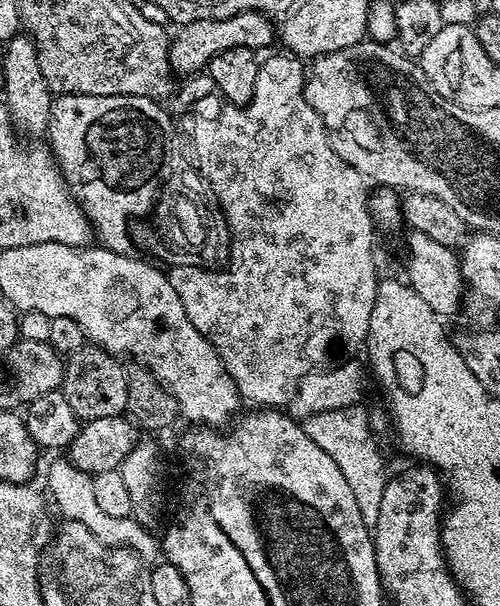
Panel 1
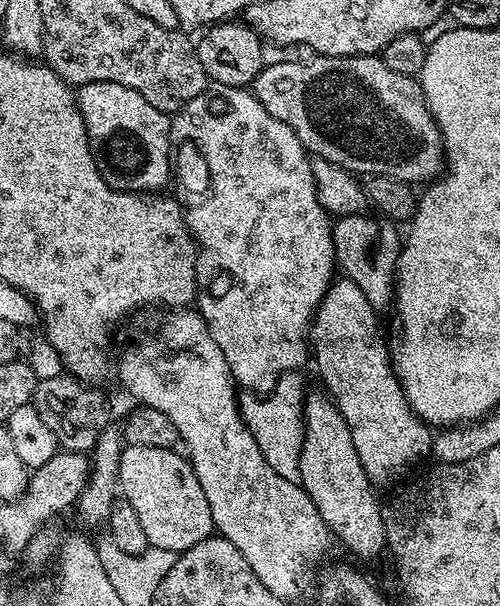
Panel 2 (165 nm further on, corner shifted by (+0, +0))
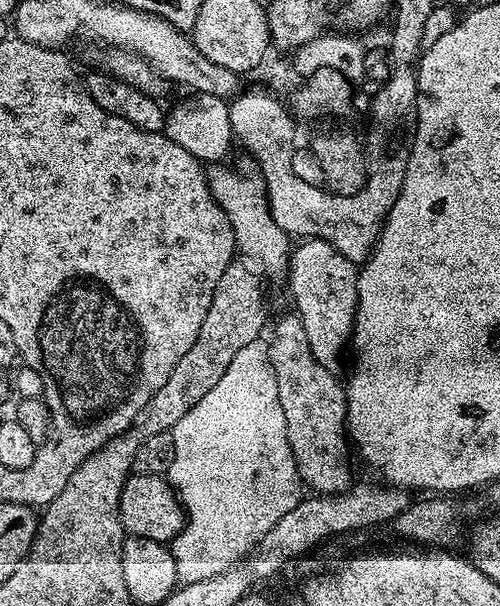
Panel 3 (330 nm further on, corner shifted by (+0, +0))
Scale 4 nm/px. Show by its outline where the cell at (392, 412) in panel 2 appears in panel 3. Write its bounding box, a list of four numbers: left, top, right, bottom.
[286,238,358,369]

